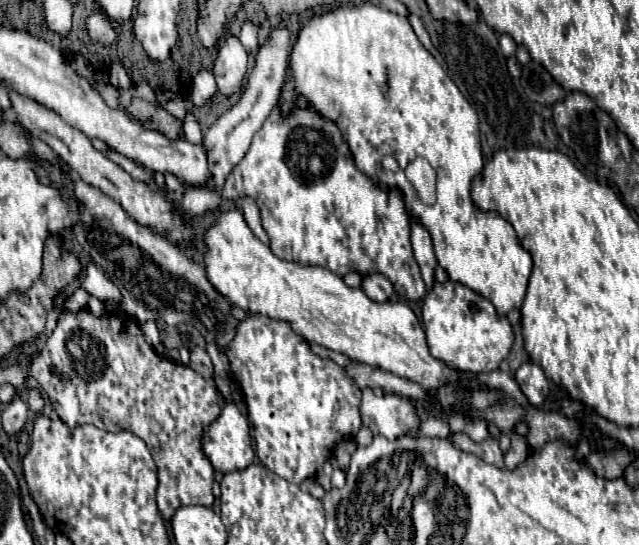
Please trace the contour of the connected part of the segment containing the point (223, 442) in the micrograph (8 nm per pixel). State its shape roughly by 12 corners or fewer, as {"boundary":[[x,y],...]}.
{"boundary":[[213,376],[226,404],[203,451],[221,473],[247,469],[255,451],[230,380]]}

